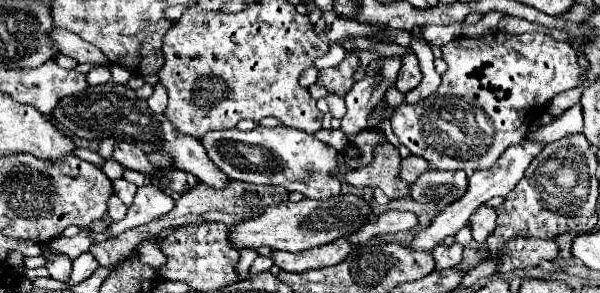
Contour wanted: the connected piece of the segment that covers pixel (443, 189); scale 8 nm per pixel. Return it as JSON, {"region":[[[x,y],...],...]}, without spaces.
{"region":[[[426,171],[410,189],[410,197],[420,203],[432,203],[444,209],[452,201],[460,199],[468,189],[468,175],[460,171]]]}

